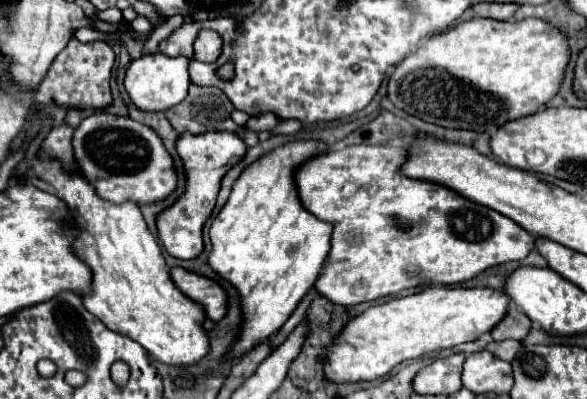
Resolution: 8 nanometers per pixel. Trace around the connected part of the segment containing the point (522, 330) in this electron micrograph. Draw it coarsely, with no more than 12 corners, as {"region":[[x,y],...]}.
{"region":[[514,305],[490,331],[494,341],[524,339],[532,321]]}

